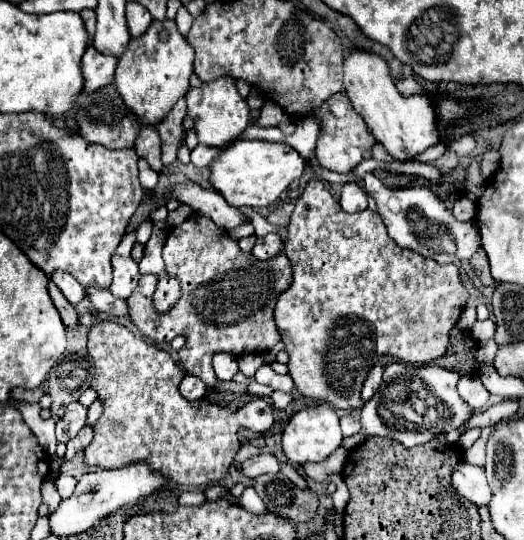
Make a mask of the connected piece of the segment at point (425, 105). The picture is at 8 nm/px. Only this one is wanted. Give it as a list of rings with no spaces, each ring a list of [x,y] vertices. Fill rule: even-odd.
[[[354,49],[344,61],[344,89],[352,101],[352,107],[362,115],[374,139],[382,143],[386,153],[394,159],[410,161],[414,155],[438,143],[440,133],[436,129],[432,101],[426,93],[416,93],[410,97],[400,95],[382,57]]]

